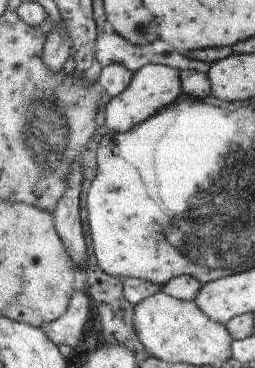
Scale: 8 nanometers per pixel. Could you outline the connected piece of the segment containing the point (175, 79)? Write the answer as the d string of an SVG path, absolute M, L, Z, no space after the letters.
M149 64L134 75L134 80L125 93L112 98L107 105L108 124L112 131L130 132L141 124L157 116L165 108L169 108L177 100L185 96L182 82L182 70L165 64Z

